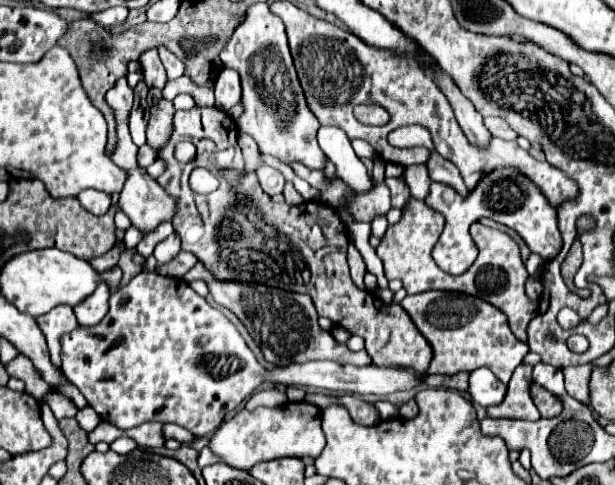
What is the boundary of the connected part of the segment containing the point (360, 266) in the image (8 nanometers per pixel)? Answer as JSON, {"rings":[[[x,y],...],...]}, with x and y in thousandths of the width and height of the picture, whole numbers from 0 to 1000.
{"rings":[[[574,503],[566,505],[564,538],[569,551],[571,575],[584,596],[593,596],[592,569],[597,561],[593,538],[587,530],[587,522]]]}

